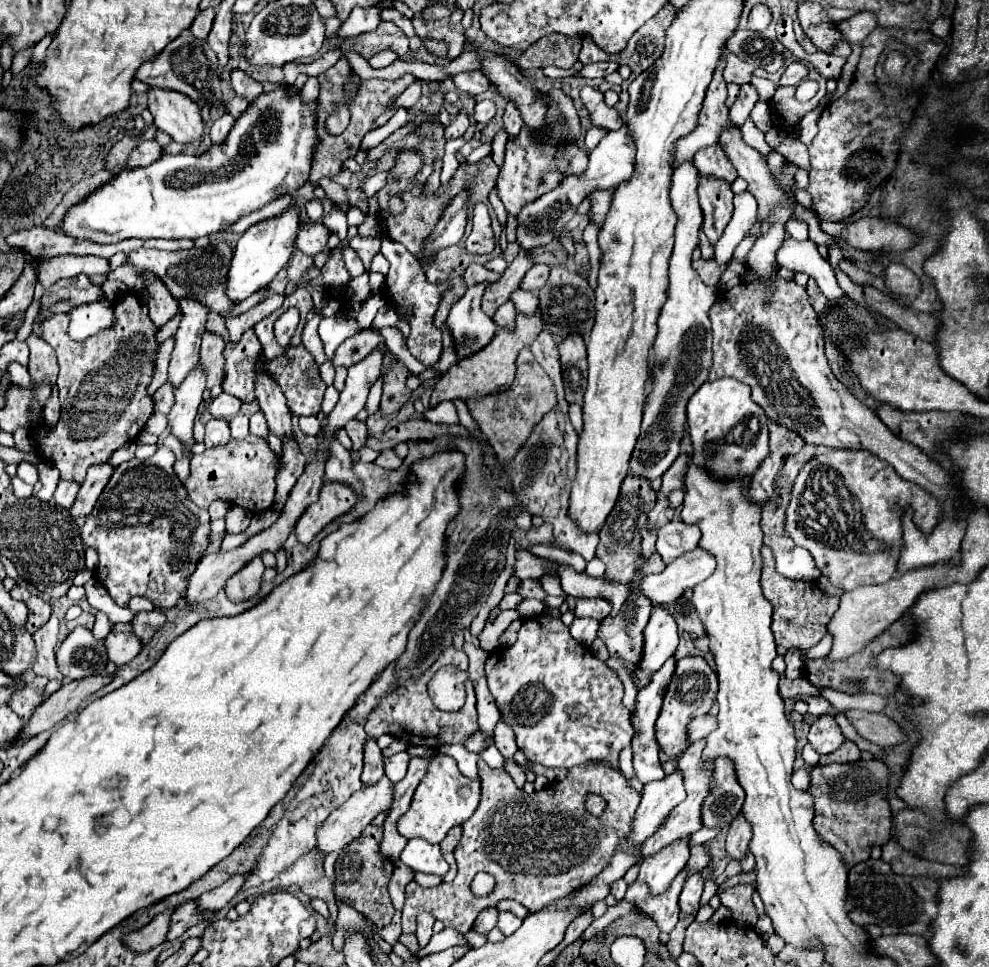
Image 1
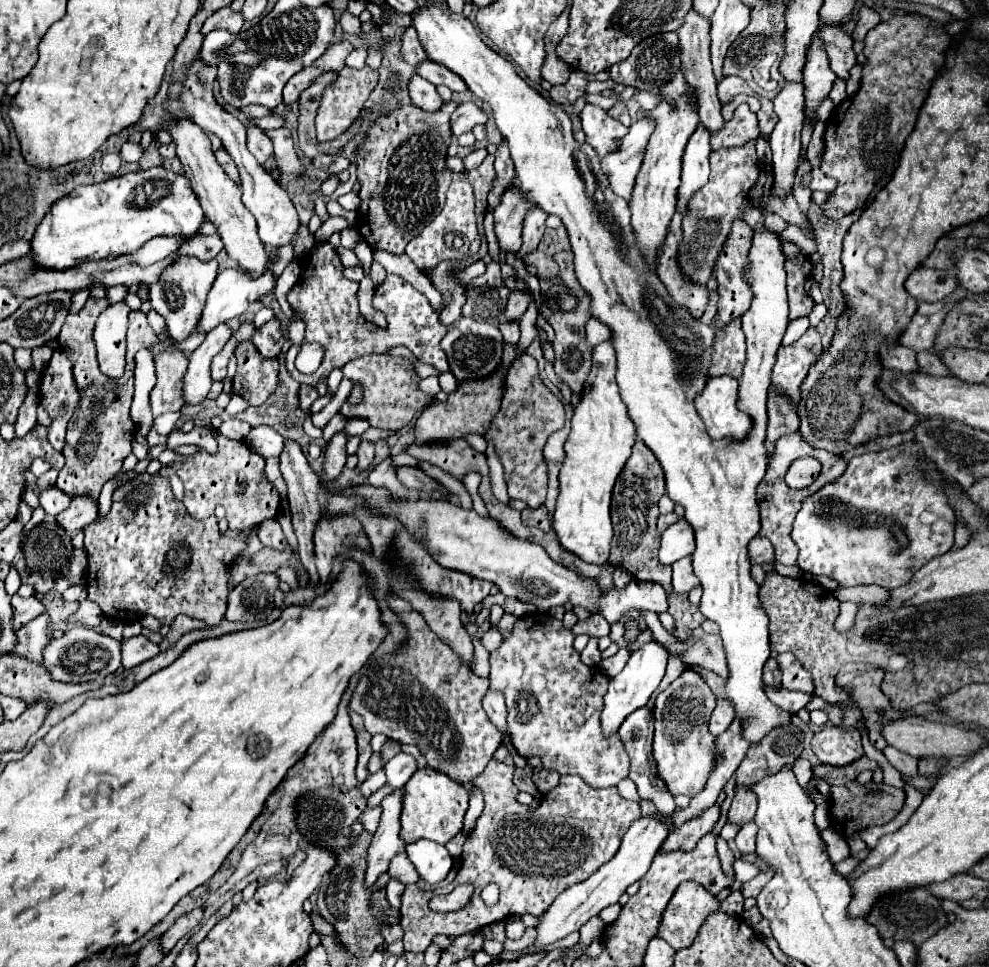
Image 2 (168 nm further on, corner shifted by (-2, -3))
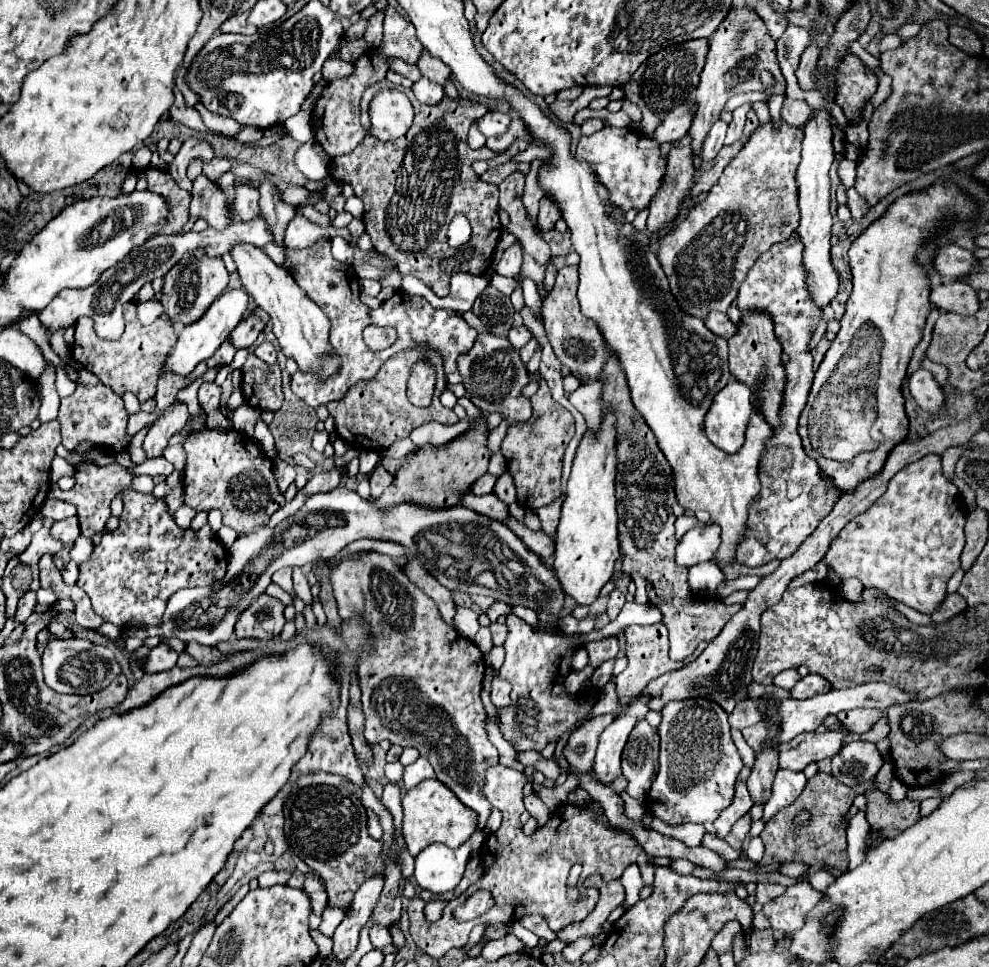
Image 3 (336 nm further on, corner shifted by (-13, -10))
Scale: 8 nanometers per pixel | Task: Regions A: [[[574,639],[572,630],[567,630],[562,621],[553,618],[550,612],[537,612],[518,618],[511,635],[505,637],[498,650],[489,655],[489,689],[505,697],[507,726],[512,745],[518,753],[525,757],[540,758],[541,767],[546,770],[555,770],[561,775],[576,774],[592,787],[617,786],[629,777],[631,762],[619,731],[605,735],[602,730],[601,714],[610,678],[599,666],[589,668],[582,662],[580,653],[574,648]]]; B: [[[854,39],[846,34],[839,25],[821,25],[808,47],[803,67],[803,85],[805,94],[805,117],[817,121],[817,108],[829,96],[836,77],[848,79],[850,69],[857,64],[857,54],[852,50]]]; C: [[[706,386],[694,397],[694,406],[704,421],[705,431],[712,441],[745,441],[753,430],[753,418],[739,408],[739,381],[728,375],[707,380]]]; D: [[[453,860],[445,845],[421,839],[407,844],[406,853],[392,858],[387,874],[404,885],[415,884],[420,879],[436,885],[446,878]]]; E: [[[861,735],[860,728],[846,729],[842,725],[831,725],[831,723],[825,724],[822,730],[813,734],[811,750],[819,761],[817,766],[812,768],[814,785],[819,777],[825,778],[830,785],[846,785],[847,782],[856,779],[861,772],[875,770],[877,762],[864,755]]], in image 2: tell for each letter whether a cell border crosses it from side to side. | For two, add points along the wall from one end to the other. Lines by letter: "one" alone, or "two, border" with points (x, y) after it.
A: one
B: two, border (816, 32), (825, 51), (829, 67), (837, 76)
C: one
D: two, border (406, 853), (409, 861), (421, 878)
E: two, border (863, 755), (843, 765), (819, 763)

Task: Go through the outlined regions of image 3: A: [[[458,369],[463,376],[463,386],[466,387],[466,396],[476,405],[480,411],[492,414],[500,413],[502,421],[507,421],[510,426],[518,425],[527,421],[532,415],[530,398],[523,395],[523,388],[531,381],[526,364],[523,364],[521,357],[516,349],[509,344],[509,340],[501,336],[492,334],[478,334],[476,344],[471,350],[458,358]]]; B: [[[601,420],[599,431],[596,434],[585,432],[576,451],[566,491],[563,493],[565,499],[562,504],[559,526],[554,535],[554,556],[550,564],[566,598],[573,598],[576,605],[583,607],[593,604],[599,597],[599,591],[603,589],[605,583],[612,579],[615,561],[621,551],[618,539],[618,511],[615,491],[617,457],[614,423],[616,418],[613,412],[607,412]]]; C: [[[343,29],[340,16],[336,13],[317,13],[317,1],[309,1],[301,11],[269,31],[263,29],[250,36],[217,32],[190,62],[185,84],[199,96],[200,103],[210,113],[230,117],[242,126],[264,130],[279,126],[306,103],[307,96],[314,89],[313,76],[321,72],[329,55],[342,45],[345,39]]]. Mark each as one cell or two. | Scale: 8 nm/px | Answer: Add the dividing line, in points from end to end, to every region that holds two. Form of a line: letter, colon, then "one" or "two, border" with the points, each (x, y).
A: one
B: one
C: one

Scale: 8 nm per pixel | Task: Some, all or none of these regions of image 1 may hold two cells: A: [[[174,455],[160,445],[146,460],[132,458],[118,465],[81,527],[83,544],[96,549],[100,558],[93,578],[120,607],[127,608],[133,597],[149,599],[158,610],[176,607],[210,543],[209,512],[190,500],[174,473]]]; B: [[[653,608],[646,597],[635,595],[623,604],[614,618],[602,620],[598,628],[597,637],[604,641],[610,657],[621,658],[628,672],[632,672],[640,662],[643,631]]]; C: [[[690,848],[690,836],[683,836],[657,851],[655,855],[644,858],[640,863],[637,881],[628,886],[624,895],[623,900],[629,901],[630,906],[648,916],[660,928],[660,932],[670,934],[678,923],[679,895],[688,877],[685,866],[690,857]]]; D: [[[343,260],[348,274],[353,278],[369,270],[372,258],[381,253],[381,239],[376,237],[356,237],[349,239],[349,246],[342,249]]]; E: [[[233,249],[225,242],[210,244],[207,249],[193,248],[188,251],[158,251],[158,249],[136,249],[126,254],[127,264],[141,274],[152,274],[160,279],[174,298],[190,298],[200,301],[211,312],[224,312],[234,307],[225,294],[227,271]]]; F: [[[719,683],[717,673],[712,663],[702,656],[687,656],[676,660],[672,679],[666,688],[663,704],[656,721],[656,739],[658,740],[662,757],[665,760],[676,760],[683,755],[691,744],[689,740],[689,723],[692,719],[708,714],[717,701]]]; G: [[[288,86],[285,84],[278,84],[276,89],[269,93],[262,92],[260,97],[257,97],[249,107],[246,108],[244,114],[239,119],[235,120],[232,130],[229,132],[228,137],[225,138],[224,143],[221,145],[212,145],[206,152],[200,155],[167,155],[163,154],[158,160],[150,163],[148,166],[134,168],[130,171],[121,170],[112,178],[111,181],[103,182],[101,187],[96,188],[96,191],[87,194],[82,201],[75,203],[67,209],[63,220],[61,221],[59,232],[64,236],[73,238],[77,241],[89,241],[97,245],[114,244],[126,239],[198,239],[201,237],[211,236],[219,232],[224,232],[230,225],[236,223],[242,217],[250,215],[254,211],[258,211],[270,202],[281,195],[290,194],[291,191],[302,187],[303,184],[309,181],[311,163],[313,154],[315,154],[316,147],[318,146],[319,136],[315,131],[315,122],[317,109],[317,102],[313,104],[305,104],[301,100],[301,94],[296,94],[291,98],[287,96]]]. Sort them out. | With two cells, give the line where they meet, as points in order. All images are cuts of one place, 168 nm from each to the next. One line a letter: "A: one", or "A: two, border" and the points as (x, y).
A: one
B: one
C: two, border (684, 868), (669, 883), (668, 888), (659, 894), (653, 894), (644, 882), (636, 881)
D: two, border (348, 246), (356, 252), (366, 270)
E: one
F: one
G: one

